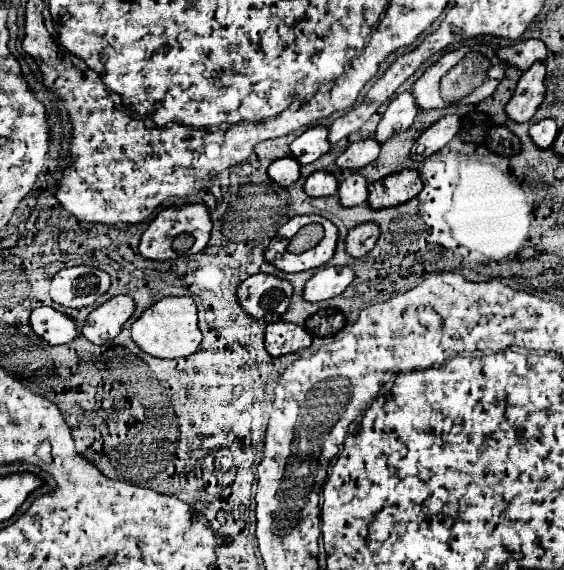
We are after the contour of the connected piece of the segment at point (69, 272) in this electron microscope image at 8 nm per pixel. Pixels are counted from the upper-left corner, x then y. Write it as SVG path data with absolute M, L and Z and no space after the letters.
M76 265L52 277L50 297L62 307L86 307L110 289L110 275L98 267Z

